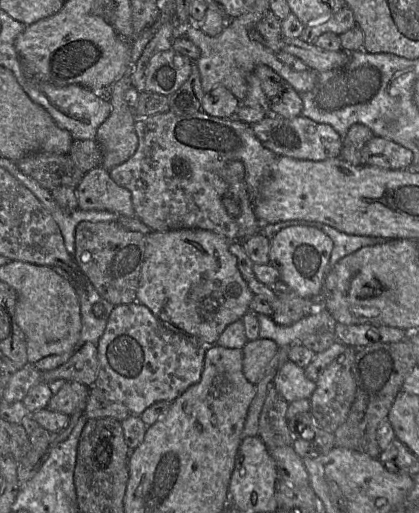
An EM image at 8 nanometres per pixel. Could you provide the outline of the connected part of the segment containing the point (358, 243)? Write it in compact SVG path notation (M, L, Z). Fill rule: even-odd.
M306 221L303 225L317 227L328 235L333 241L333 249L330 256L330 268L341 258L359 250L362 247L385 242L382 237L352 235L341 232L332 226L316 221Z

